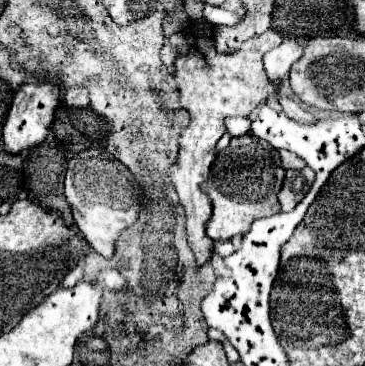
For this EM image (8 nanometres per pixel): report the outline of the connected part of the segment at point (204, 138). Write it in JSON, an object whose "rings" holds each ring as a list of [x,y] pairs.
{"rings":[[[194,29],[188,31],[190,33],[184,35],[190,49],[188,53],[176,57],[174,79],[180,91],[180,105],[190,113],[190,125],[178,137],[180,153],[178,161],[170,167],[170,179],[176,187],[182,207],[186,209],[186,235],[196,257],[196,267],[202,267],[206,261],[210,261],[214,253],[214,241],[206,235],[206,223],[212,217],[212,203],[210,197],[202,193],[200,185],[208,179],[210,165],[216,157],[214,147],[226,131],[224,119],[232,115],[248,117],[256,105],[264,103],[270,95],[276,95],[278,83],[268,79],[262,67],[262,57],[268,49],[276,47],[282,41],[282,37],[278,31],[266,31],[258,37],[248,39],[238,51],[226,55],[216,51],[214,39],[206,39],[204,33],[198,33]]]}

